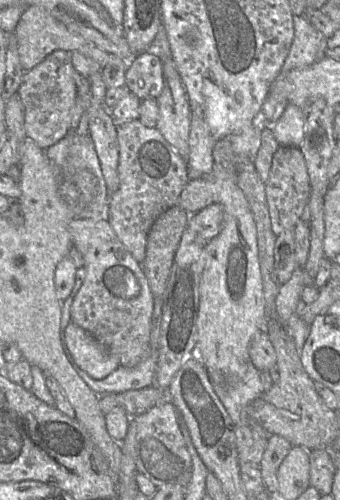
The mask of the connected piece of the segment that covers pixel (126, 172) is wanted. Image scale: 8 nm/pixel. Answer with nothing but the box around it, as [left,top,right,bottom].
[107,119,189,264]

